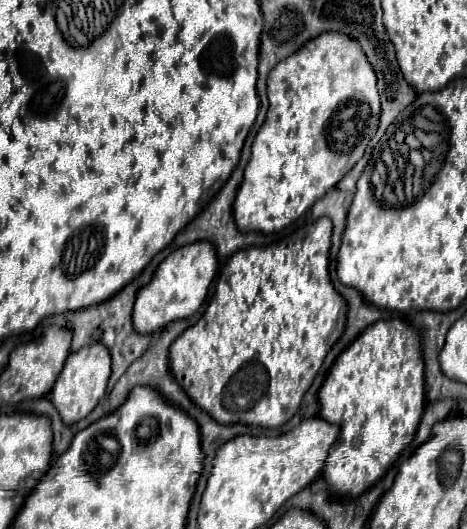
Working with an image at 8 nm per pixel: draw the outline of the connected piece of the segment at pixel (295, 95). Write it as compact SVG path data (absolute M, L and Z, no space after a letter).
M322 32L308 40L300 52L284 58L268 76L270 108L252 144L252 158L234 200L234 222L240 232L280 232L296 222L312 204L352 170L362 158L380 120L380 94L376 76L360 44L342 32Z

